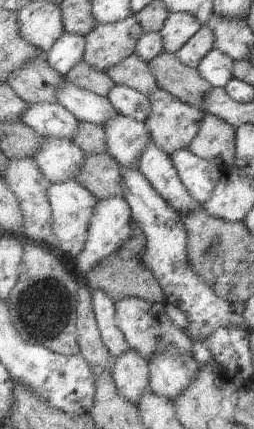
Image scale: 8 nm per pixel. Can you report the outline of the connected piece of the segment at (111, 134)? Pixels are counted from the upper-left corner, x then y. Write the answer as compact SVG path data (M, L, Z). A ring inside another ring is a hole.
M116 115L103 127L108 143L108 153L121 167L138 169L140 157L146 151L146 145L152 141L145 123Z

